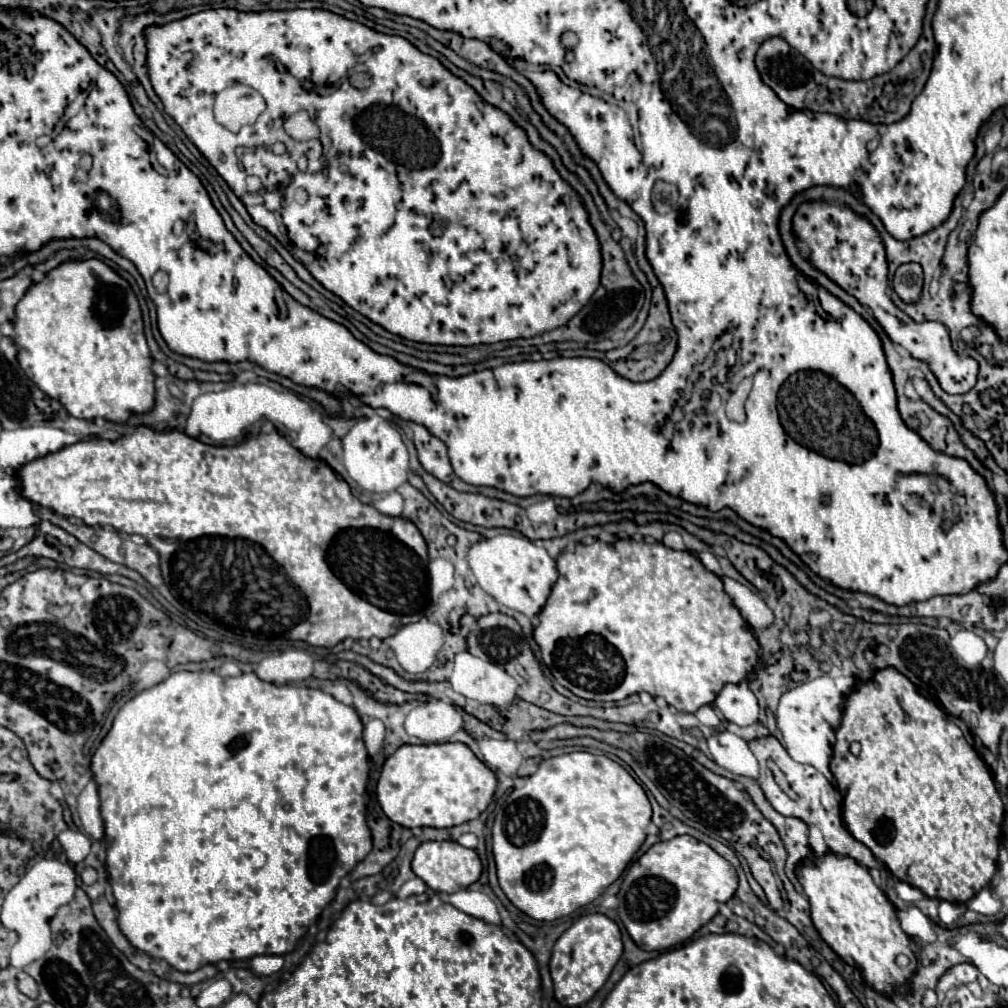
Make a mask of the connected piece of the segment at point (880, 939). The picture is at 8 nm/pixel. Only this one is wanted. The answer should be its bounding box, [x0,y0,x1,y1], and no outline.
[797,852,917,994]

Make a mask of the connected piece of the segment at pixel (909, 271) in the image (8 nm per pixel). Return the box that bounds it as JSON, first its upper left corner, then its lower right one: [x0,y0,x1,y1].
[893,262,923,304]

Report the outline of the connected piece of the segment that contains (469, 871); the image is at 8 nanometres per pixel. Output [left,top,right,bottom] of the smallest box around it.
[413,840,481,892]

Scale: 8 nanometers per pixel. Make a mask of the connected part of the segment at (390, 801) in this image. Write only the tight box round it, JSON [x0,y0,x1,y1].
[377,744,497,828]

